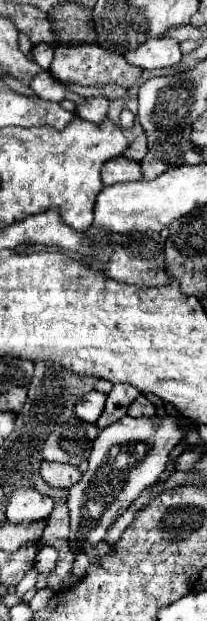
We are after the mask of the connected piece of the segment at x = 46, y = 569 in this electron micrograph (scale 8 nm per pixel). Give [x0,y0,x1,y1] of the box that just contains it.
[36,546,60,588]

